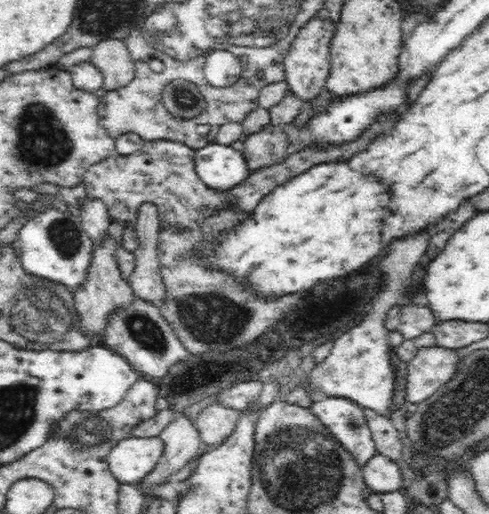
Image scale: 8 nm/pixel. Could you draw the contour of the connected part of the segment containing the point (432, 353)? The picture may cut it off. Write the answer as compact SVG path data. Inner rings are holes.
M441 346L423 348L407 363L405 401L419 405L427 401L443 384L447 384L459 364L455 351Z

